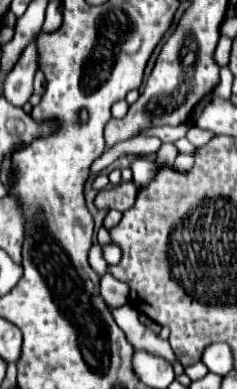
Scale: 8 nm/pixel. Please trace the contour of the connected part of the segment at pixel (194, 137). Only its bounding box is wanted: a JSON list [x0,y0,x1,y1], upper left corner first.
[188,127,216,147]

